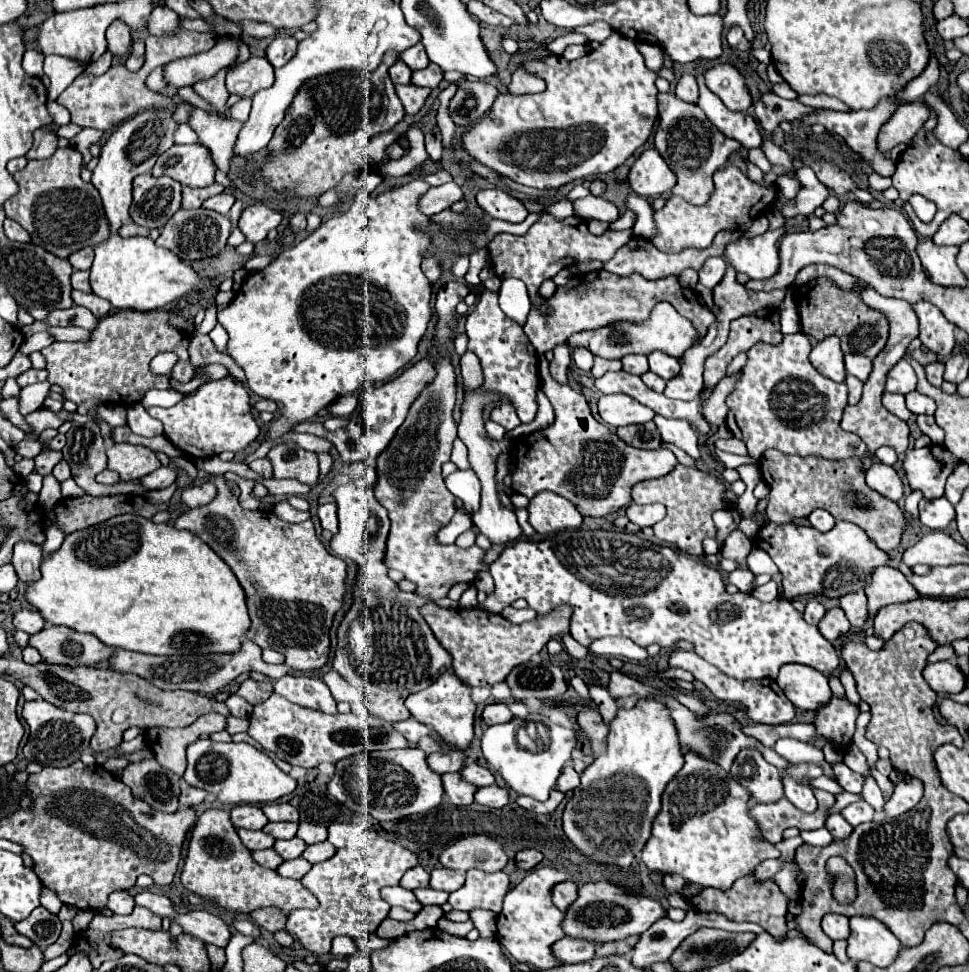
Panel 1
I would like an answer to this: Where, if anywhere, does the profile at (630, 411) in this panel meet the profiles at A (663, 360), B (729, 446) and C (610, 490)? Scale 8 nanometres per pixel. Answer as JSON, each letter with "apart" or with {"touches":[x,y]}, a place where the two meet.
{"A":"apart","B":"apart","C":{"touches":[608,426]}}

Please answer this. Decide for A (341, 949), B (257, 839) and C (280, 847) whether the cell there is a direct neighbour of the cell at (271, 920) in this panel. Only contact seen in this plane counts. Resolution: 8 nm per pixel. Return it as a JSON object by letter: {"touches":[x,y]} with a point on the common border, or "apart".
{"A":"apart","B":"apart","C":"apart"}

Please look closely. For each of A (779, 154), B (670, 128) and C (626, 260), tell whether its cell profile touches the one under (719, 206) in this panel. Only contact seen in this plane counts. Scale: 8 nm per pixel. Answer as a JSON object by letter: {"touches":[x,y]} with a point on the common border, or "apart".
{"A":{"touches":[781,166]},"B":{"touches":[711,191]},"C":{"touches":[692,247]}}

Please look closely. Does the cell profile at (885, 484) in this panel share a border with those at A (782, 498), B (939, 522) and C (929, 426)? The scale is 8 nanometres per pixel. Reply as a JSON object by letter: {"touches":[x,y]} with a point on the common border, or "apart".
{"A":{"touches":[876,490]},"B":"apart","C":"apart"}

